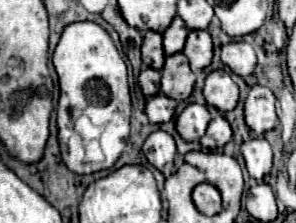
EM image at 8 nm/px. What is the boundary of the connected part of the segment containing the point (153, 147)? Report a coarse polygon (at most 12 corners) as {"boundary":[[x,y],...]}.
{"boundary":[[154,131],[144,141],[144,157],[170,177],[176,143],[170,133]]}

